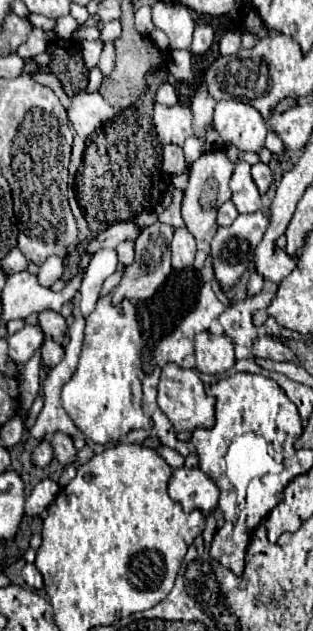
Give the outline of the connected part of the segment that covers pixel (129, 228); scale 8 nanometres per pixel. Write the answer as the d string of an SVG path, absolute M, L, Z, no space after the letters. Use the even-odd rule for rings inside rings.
M122 222L109 226L105 231L101 232L95 239L93 239L87 249L86 253L95 253L100 248L112 248L121 241L126 239L136 240L140 231L132 222Z

